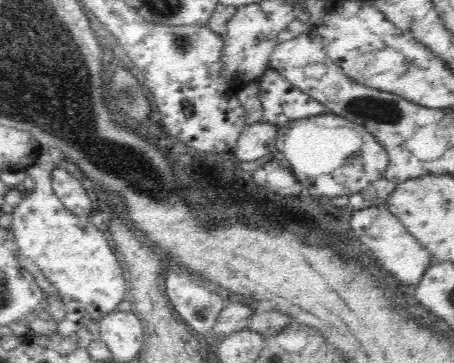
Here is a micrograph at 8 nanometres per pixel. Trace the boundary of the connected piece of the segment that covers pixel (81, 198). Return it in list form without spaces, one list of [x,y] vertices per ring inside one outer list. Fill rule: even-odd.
[[[54,168],[52,172],[52,188],[54,194],[64,202],[64,206],[68,210],[74,210],[74,208],[90,210],[92,208],[90,198],[86,196],[86,190],[82,188],[82,184],[74,176],[70,176],[66,170]]]

